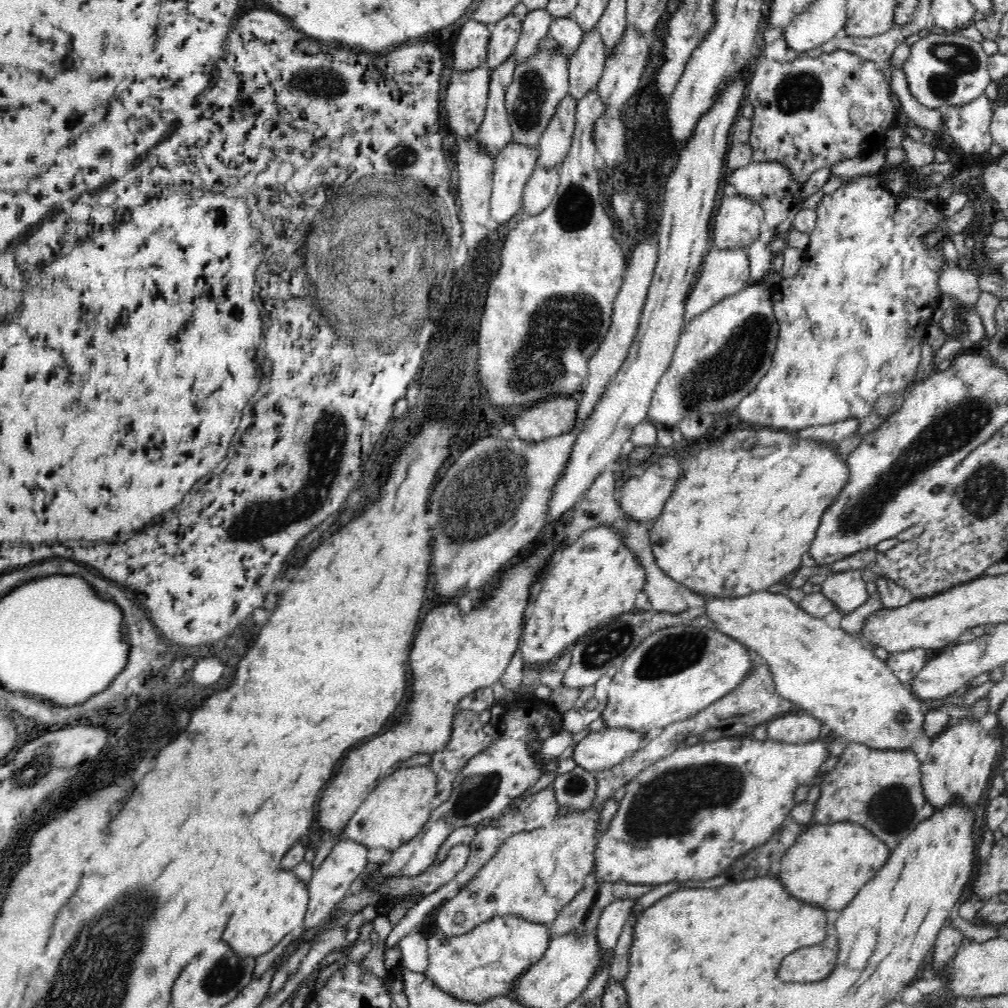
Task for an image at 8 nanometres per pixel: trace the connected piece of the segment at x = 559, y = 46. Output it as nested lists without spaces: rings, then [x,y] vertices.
[[[572,16],[552,18],[548,30],[555,40],[555,52],[566,58],[576,52],[580,40],[582,40],[583,30]]]

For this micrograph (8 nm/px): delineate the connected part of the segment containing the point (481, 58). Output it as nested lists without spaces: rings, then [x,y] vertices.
[[[474,19],[467,20],[454,39],[453,70],[472,71],[487,62],[488,40],[490,30],[486,27],[486,23]]]

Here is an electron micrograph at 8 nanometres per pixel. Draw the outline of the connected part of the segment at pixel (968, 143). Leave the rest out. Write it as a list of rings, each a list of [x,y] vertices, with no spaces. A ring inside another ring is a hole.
[[[982,94],[969,104],[950,106],[942,111],[942,127],[964,153],[986,153],[993,144],[988,128],[996,104]]]

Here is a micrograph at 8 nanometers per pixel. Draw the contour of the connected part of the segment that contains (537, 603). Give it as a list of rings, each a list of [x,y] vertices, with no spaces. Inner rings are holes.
[[[598,525],[585,530],[569,548],[556,553],[553,563],[554,567],[549,570],[536,600],[527,608],[527,622],[519,641],[520,655],[527,668],[544,667],[554,662],[568,646],[585,638],[606,620],[632,612],[636,597],[644,590],[647,580],[646,570],[637,560],[635,553],[624,545],[616,529],[608,525]]]

